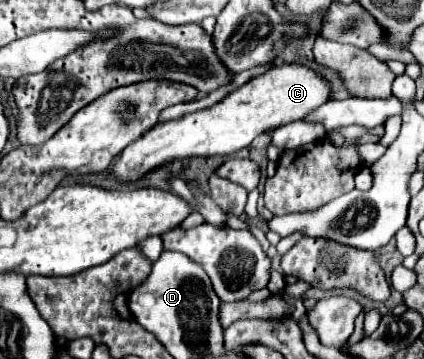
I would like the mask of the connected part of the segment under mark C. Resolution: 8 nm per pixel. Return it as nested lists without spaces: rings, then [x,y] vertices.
[[[302,65],[272,67],[268,73],[254,77],[208,109],[154,125],[148,133],[122,151],[122,155],[110,167],[110,175],[122,183],[134,183],[146,173],[176,159],[234,155],[236,151],[248,147],[264,131],[300,121],[326,101],[330,101],[328,85],[312,69]]]

